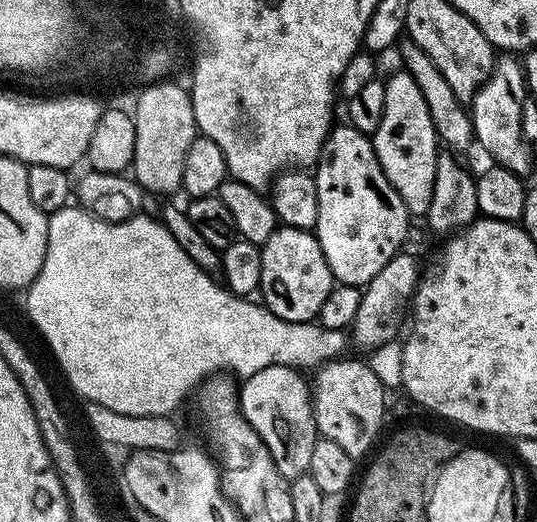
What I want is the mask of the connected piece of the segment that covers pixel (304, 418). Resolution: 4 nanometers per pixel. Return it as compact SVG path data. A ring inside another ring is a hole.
M275 365L243 378L239 386L240 410L246 423L250 423L258 439L266 443L274 459L274 467L278 467L281 478L289 483L307 474L314 443L318 440L310 381L304 377L307 376L299 369Z

